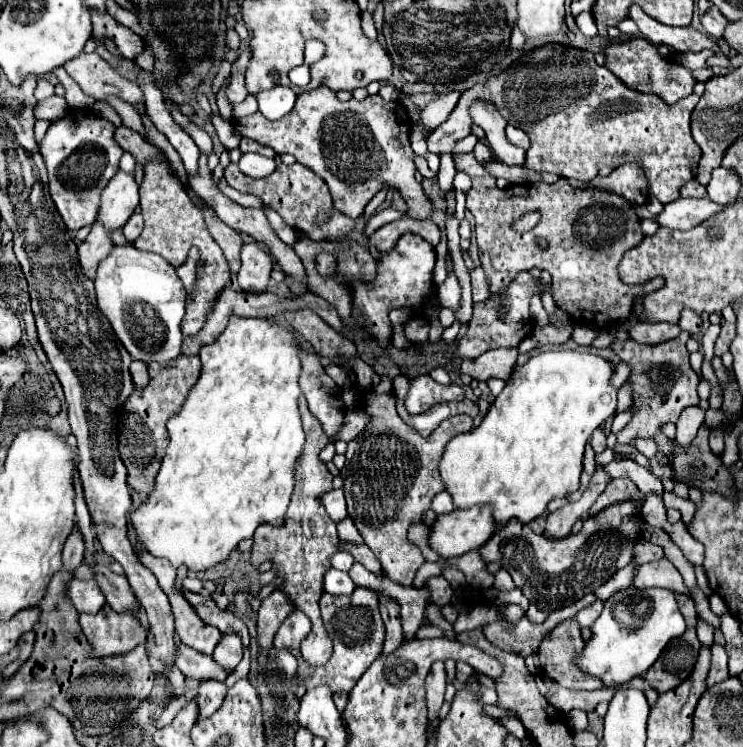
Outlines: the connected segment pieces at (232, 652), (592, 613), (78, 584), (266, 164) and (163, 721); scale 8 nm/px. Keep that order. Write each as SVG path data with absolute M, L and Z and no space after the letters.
M229 633L223 635L223 639L219 641L219 645L215 647L215 653L211 655L223 669L235 669L241 661L243 655L243 643L239 639L239 635Z
M595 601L595 605L581 609L573 619L579 623L581 629L585 629L585 627L589 629L589 627L593 627L591 623L595 623L595 619L601 615L601 609L603 609L603 601Z
M73 579L69 585L69 597L79 613L95 615L105 605L105 595L95 581Z
M243 153L237 165L239 165L239 171L249 177L267 177L277 167L273 159L267 159L259 153Z
M191 689L191 691L187 691L180 697L173 699L171 703L166 706L163 713L157 720L157 727L161 728L169 725L179 710L187 705L191 699L195 699L195 697L197 697L197 689Z

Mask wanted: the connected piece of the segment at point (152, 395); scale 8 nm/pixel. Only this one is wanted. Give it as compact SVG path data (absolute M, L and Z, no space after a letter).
M183 355L171 361L167 369L159 369L159 365L149 365L149 385L145 389L135 389L133 395L125 401L119 413L119 453L129 471L127 483L139 495L149 495L155 489L155 477L169 445L169 435L165 423L179 413L189 391L197 383L201 375L201 361L197 355Z

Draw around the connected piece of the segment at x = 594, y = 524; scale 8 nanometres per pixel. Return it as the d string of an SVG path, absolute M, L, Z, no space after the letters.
M623 501L619 505L605 507L601 513L591 515L577 535L569 535L559 541L547 541L543 535L533 533L529 525L513 519L501 525L479 549L479 553L485 563L499 563L513 577L515 587L519 587L531 601L527 609L527 619L539 625L553 611L583 599L585 593L593 593L597 587L609 581L633 559L633 549L639 541L651 541L665 549L665 557L681 573L685 585L689 587L689 597L695 601L699 619L713 627L719 627L719 617L709 609L709 599L703 595L695 581L693 565L683 557L681 549L669 539L663 529L651 527L643 517L639 517L639 513L641 511L635 501Z

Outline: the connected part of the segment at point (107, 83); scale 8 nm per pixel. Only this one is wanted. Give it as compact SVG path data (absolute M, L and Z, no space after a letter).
M81 53L79 57L67 61L63 67L85 95L97 101L109 95L117 95L129 103L139 103L139 109L143 109L143 91L113 71L111 65L105 63L97 53Z

